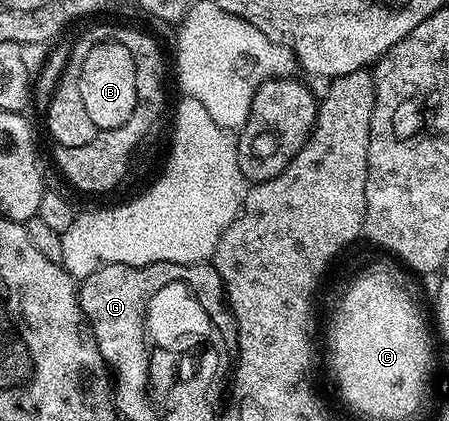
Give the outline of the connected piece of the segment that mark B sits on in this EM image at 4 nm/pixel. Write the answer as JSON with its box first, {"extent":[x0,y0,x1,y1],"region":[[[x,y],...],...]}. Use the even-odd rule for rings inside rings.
{"extent":[80,41,136,130],"region":[[[112,41],[94,46],[83,61],[80,95],[84,99],[84,111],[88,111],[88,119],[92,119],[95,130],[115,129],[128,123],[136,107],[136,63],[132,63],[127,48]]]}

